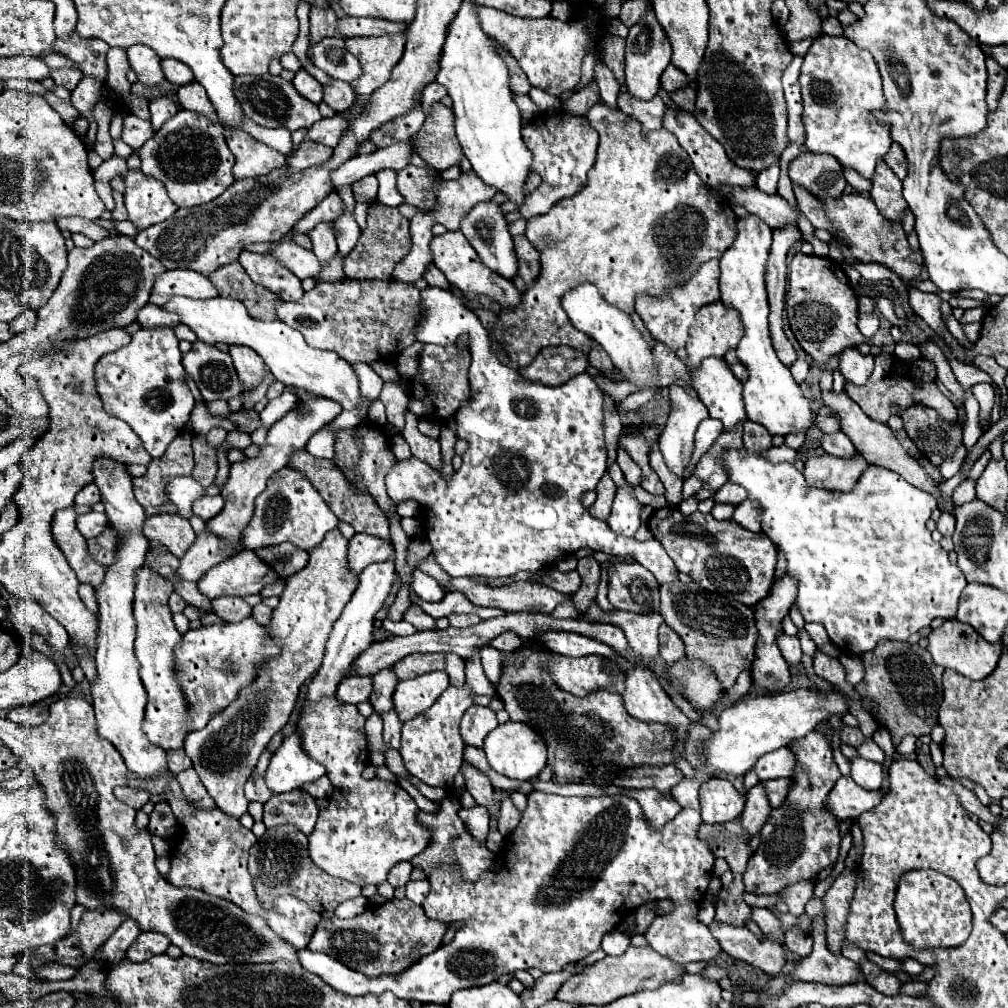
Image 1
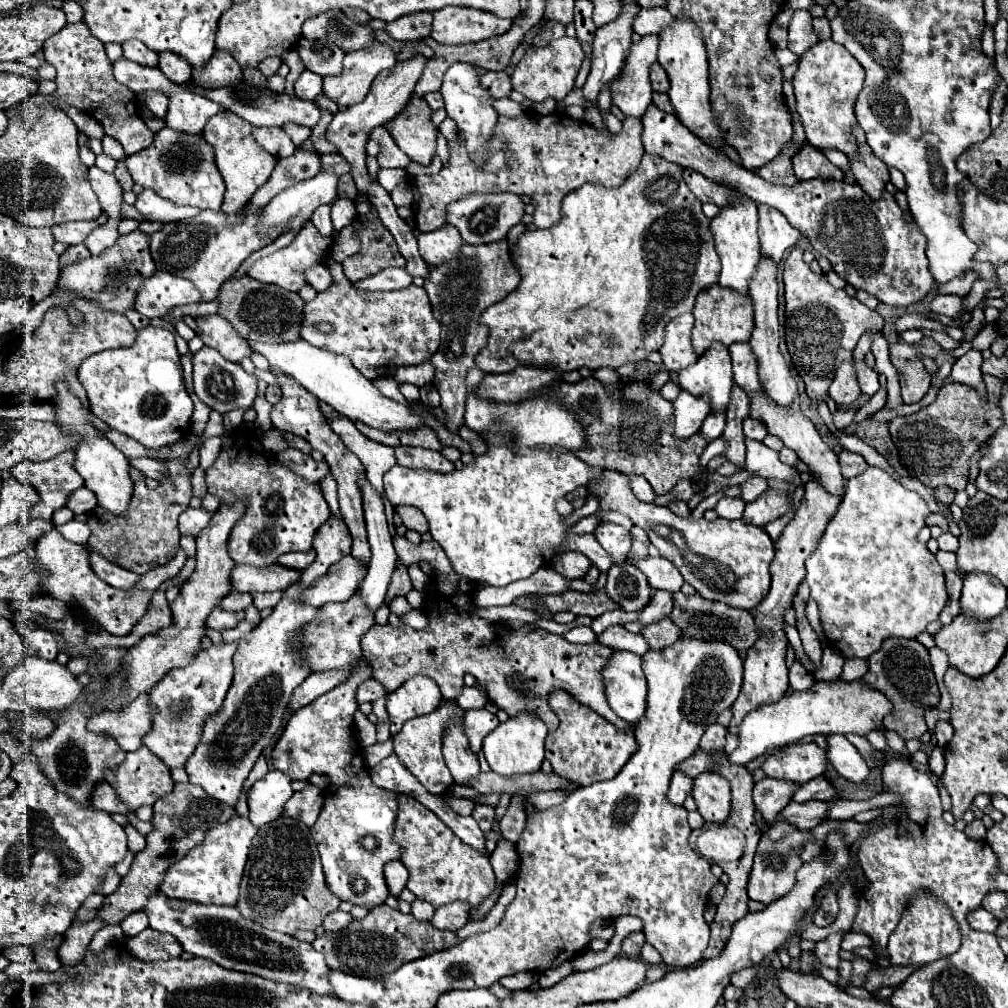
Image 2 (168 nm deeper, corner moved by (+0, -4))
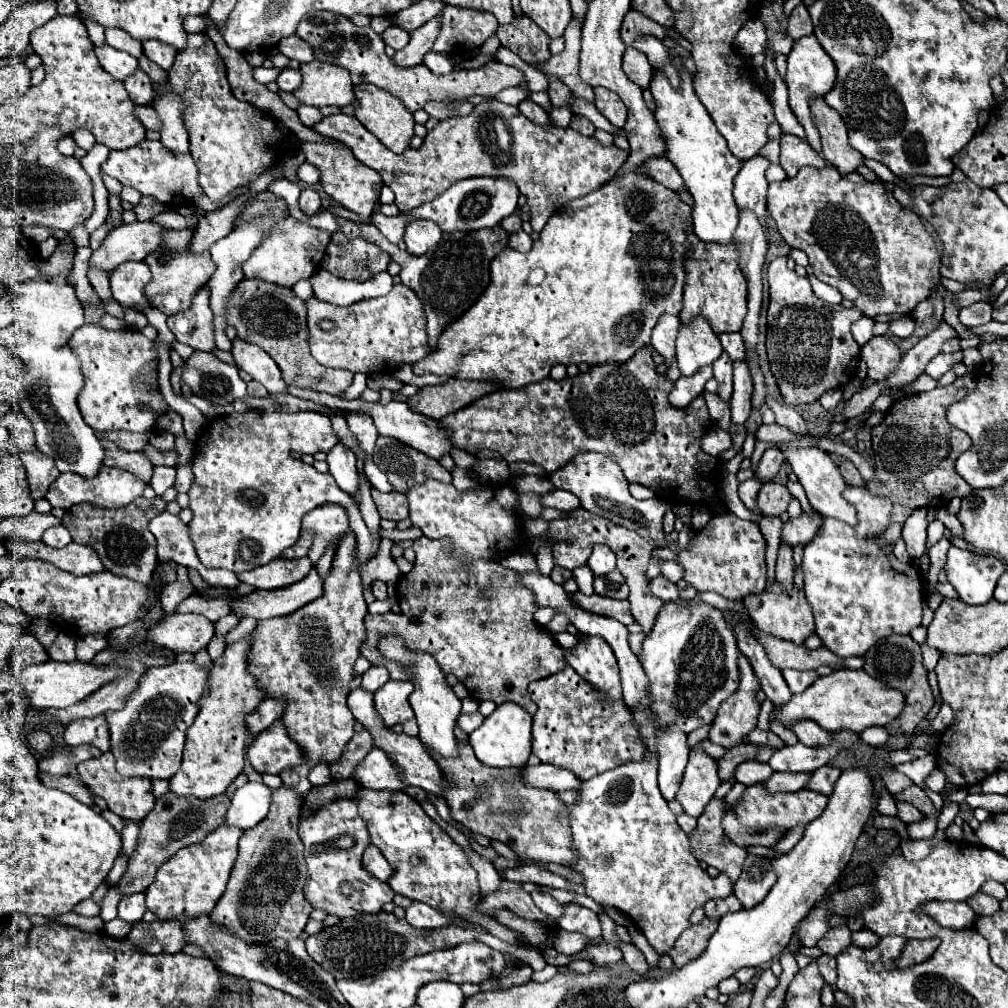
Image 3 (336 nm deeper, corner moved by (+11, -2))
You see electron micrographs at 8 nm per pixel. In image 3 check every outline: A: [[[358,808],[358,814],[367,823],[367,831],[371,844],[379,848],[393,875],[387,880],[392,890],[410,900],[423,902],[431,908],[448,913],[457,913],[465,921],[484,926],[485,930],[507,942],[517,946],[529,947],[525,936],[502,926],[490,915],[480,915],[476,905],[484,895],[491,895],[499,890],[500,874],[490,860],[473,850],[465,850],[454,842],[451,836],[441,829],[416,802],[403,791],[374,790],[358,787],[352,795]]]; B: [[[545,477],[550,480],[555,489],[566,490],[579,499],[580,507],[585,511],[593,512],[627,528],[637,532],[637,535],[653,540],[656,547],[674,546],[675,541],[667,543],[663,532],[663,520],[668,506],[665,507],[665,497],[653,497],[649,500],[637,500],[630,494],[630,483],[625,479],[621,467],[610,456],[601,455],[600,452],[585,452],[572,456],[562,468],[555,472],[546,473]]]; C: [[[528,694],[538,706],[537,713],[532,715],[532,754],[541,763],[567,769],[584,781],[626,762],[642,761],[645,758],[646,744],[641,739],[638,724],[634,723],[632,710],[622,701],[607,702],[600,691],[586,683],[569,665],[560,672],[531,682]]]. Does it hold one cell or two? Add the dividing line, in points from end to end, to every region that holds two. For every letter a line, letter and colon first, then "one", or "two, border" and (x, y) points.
A: two, border (466, 850), (469, 863), (477, 873), (479, 891), (483, 895)
B: one
C: one

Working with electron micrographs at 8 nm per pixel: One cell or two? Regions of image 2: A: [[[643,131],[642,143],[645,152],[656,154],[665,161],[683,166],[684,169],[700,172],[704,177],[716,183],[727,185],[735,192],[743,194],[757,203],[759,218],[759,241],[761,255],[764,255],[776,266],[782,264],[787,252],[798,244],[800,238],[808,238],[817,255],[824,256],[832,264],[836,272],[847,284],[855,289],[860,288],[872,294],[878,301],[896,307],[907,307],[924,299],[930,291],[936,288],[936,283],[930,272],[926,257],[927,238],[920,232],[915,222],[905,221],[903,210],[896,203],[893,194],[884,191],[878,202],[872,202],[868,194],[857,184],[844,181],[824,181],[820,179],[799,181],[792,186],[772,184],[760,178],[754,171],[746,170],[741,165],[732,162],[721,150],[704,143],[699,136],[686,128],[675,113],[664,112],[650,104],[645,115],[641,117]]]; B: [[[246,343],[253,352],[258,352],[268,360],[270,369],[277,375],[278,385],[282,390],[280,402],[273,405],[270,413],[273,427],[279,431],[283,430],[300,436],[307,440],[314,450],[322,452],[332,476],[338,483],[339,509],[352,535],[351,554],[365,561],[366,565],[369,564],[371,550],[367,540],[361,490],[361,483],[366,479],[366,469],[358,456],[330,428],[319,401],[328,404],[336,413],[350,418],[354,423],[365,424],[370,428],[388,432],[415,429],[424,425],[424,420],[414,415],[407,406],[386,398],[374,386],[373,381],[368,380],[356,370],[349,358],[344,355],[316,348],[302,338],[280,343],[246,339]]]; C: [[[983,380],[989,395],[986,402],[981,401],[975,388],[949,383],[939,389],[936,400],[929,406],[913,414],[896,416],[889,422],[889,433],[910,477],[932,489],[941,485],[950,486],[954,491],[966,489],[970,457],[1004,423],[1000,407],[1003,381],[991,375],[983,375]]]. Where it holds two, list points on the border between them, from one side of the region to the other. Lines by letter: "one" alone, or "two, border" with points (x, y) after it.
A: two, border (758, 204), (761, 202), (775, 207), (805, 235)
B: two, border (276, 374), (287, 375), (311, 393), (318, 401)
C: one

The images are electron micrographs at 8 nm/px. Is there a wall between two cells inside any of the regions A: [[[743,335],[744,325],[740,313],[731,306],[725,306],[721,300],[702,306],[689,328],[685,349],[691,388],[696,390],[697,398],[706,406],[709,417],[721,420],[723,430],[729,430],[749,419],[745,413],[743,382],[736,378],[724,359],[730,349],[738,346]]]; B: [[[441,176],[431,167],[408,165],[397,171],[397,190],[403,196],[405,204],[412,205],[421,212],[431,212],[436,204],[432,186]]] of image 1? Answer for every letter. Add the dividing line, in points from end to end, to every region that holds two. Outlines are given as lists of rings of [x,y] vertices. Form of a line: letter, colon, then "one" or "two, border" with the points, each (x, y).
A: two, border (723, 357), (708, 356), (695, 367), (687, 367)
B: one

